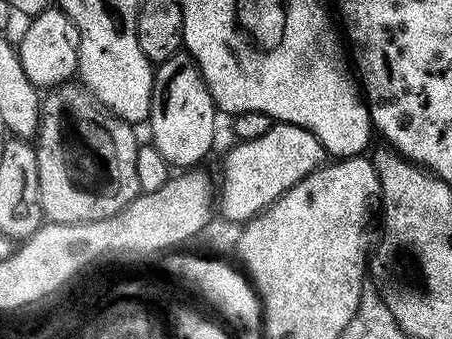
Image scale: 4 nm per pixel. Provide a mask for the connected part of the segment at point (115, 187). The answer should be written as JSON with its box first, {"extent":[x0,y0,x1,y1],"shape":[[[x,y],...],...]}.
{"extent":[35,81,141,223],"shape":[[[80,81],[52,87],[41,104],[41,127],[35,135],[39,164],[42,215],[50,222],[80,223],[107,220],[127,208],[141,194],[135,156],[139,139],[130,123],[111,113]]]}

